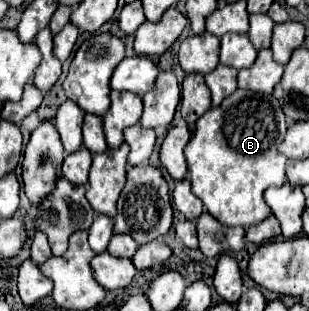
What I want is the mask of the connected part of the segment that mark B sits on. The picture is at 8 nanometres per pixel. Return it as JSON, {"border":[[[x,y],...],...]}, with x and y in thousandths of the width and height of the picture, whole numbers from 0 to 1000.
{"border":[[[764,289],[706,347],[680,347],[634,392],[634,424],[595,476],[608,527],[608,579],[621,624],[660,650],[680,695],[731,727],[803,727],[783,714],[848,714],[874,695],[867,656],[854,656],[854,611],[874,598],[913,598],[926,585],[926,502],[900,489],[926,431],[926,379],[880,302]]]}

